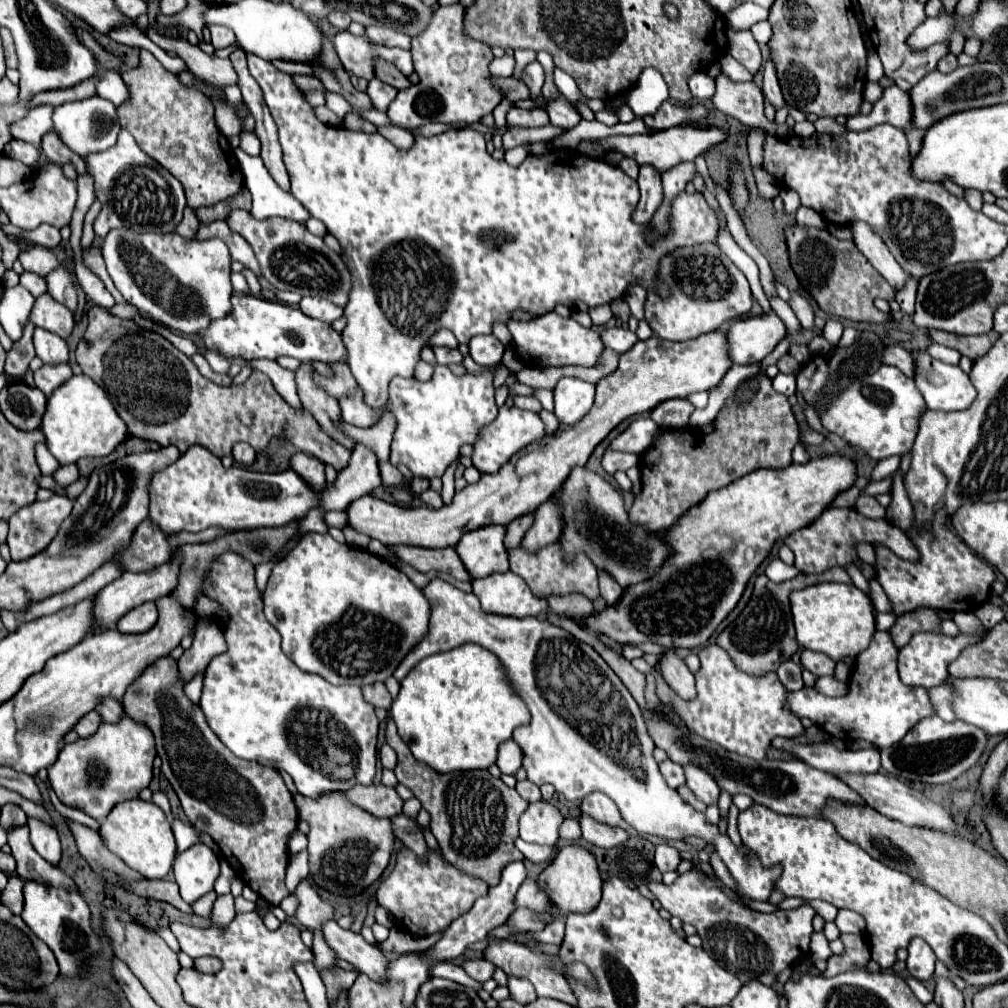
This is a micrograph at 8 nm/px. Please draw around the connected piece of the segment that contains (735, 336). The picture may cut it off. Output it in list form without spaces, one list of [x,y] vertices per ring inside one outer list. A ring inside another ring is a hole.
[[[773,311],[761,317],[733,321],[733,325],[727,331],[729,357],[735,365],[761,363],[785,337],[785,333],[787,329],[783,321]]]

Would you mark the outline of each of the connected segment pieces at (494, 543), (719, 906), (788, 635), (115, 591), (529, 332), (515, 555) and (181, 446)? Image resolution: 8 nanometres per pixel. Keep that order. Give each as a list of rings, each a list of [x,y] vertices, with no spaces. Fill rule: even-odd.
[[[487,525],[463,533],[455,551],[475,579],[497,571],[509,571],[507,547],[503,543],[505,531],[505,525]]]
[[[695,869],[683,873],[673,885],[651,881],[647,887],[661,901],[663,909],[697,929],[703,939],[703,949],[723,969],[737,975],[741,983],[759,979],[765,985],[773,985],[785,967],[791,967],[797,959],[801,959],[801,939],[809,939],[813,933],[811,919],[815,911],[809,905],[801,905],[791,911],[757,913],[731,901],[711,877],[701,879]]]
[[[843,567],[827,569],[821,575],[797,575],[791,581],[783,581],[783,583],[773,583],[763,573],[757,575],[755,587],[753,587],[753,595],[751,595],[747,607],[733,621],[733,625],[725,627],[725,631],[717,637],[717,645],[723,647],[731,655],[735,665],[741,671],[745,671],[745,673],[763,675],[767,671],[777,671],[777,667],[783,661],[791,659],[791,655],[799,649],[797,639],[795,639],[793,619],[791,619],[791,601],[789,601],[789,595],[793,591],[797,591],[797,589],[805,589],[805,587],[819,585],[819,583],[829,583],[829,581],[851,583],[851,577],[847,575],[847,571]]]
[[[171,559],[169,563],[163,563],[151,571],[145,573],[129,573],[125,571],[121,577],[117,577],[115,581],[111,581],[109,585],[105,585],[97,595],[95,595],[95,605],[93,605],[93,619],[95,619],[95,631],[103,631],[109,627],[115,627],[119,623],[119,619],[131,611],[133,607],[145,603],[145,601],[155,601],[159,597],[169,595],[169,591],[173,591],[173,587],[177,585],[177,573],[179,567],[177,563]]]
[[[555,311],[541,315],[531,321],[509,321],[509,331],[513,335],[515,351],[527,367],[561,367],[561,365],[583,365],[593,367],[599,363],[603,353],[603,343],[599,333],[579,325],[575,319],[563,319]]]
[[[559,539],[557,543],[551,543],[551,547],[543,547],[543,551],[535,551],[535,555],[523,551],[523,547],[515,547],[509,551],[509,563],[511,563],[511,571],[521,575],[531,587],[531,591],[539,597],[549,597],[553,593],[555,595],[583,593],[589,599],[595,599],[599,595],[597,571],[591,559],[587,559],[587,555],[575,555],[575,559],[567,563],[563,559],[563,547],[559,547]]]
[[[93,305],[87,315],[89,315],[89,327],[77,345],[77,363],[81,365],[87,377],[91,377],[95,383],[99,383],[99,387],[103,387],[115,411],[127,423],[127,429],[131,435],[157,441],[161,447],[175,445],[181,453],[185,453],[191,445],[195,445],[195,433],[199,431],[199,445],[207,447],[217,457],[231,455],[231,449],[237,441],[245,441],[257,453],[261,453],[265,451],[265,447],[269,445],[273,437],[283,437],[291,441],[299,451],[311,453],[323,463],[333,465],[337,471],[341,471],[347,465],[351,451],[347,451],[347,447],[343,447],[341,443],[335,443],[329,435],[325,435],[325,431],[319,427],[319,423],[315,423],[315,417],[307,409],[303,407],[293,409],[273,389],[273,383],[269,381],[267,375],[253,371],[245,383],[221,387],[213,383],[211,379],[203,377],[199,369],[195,367],[195,363],[157,331],[131,333],[131,331],[139,331],[139,327],[127,319],[111,315],[105,307],[99,307],[99,305]]]

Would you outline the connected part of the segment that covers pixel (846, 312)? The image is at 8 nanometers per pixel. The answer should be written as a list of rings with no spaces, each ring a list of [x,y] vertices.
[[[797,223],[785,229],[785,239],[789,247],[791,267],[807,293],[817,301],[821,311],[827,315],[837,315],[853,321],[871,321],[871,303],[881,297],[885,301],[893,301],[897,291],[879,275],[871,263],[867,263],[865,255],[859,253],[853,241],[841,241],[833,237],[827,229],[817,227],[801,227]]]

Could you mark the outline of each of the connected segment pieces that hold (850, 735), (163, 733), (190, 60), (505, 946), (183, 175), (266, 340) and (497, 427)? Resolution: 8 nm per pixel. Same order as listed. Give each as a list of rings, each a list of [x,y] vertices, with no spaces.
[[[877,631],[867,651],[859,653],[853,667],[853,685],[845,697],[825,697],[813,691],[813,687],[803,687],[789,693],[789,709],[797,717],[809,717],[813,723],[823,727],[831,737],[855,741],[867,739],[879,747],[891,747],[907,735],[907,731],[919,723],[923,717],[933,715],[933,707],[925,687],[907,687],[901,683],[897,673],[899,647],[891,639],[889,631]]]
[[[161,657],[153,665],[149,665],[129,685],[121,703],[125,707],[125,713],[133,721],[143,723],[153,733],[157,755],[163,761],[161,773],[169,779],[171,787],[175,789],[189,823],[197,831],[205,831],[215,839],[221,853],[225,855],[229,865],[235,869],[235,873],[257,895],[261,895],[269,905],[279,905],[289,895],[285,881],[283,881],[285,867],[289,861],[285,841],[287,841],[289,833],[297,827],[297,811],[293,805],[293,797],[291,797],[289,789],[285,787],[281,775],[271,767],[263,767],[259,763],[243,761],[243,759],[231,755],[231,751],[219,741],[219,737],[207,725],[201,709],[185,697],[183,685],[179,683],[177,661],[173,661],[173,659]]]
[[[151,27],[145,29],[145,33],[147,33],[147,37],[149,37],[153,43],[157,43],[161,49],[173,51],[175,55],[179,55],[179,57],[185,61],[187,69],[189,69],[195,77],[199,77],[199,79],[203,79],[203,81],[207,81],[207,83],[219,87],[219,89],[229,87],[229,85],[237,85],[237,75],[235,75],[235,69],[231,67],[231,61],[229,61],[229,59],[209,57],[209,55],[203,53],[197,45],[191,45],[191,43],[187,43],[187,41],[183,41],[183,39],[169,39],[169,37],[163,37],[157,29],[151,29]]]
[[[491,937],[483,951],[483,957],[495,963],[497,967],[501,967],[511,977],[529,979],[535,985],[535,991],[539,997],[553,997],[577,1007],[575,993],[571,991],[571,985],[565,981],[565,977],[547,969],[543,963],[545,959],[539,955],[533,955],[523,945],[511,943],[507,939]]]
[[[141,49],[139,67],[123,73],[123,79],[127,81],[131,99],[127,103],[123,103],[121,107],[117,107],[121,127],[127,129],[135,137],[137,145],[147,155],[157,159],[163,167],[167,167],[183,183],[185,195],[187,195],[187,205],[197,209],[197,207],[213,205],[213,203],[233,197],[243,185],[243,173],[239,171],[239,163],[235,159],[233,147],[229,145],[227,137],[215,125],[215,119],[213,119],[215,109],[213,109],[211,99],[207,95],[201,95],[201,91],[195,91],[195,87],[183,87],[183,83],[179,83],[179,77],[175,73],[167,71],[155,59],[155,55],[149,53],[147,49]]]
[[[235,293],[231,297],[233,311],[225,315],[223,319],[215,319],[205,331],[201,331],[201,337],[207,347],[219,349],[221,353],[229,357],[267,357],[277,359],[281,355],[295,357],[301,363],[309,361],[321,361],[327,365],[333,363],[347,363],[347,349],[343,347],[341,335],[327,323],[319,319],[309,319],[303,315],[303,311],[283,305],[277,301],[267,301],[263,297],[253,295],[239,295]]]
[[[501,407],[497,419],[487,425],[479,439],[475,441],[475,453],[473,453],[473,465],[481,471],[481,473],[495,473],[499,471],[499,467],[503,463],[507,463],[511,459],[511,455],[515,455],[519,449],[539,441],[541,437],[545,437],[545,423],[541,421],[541,417],[533,411],[523,411],[517,407]]]

